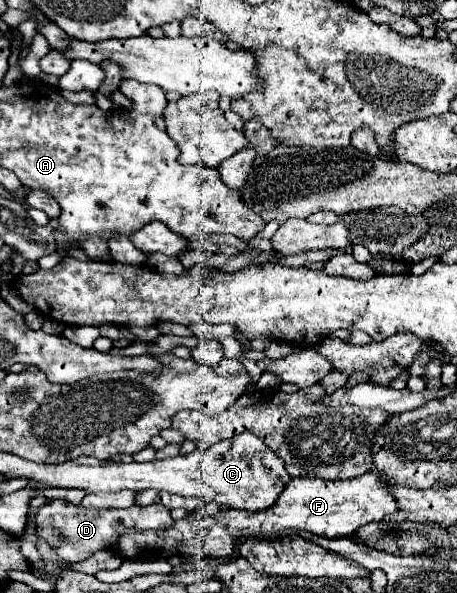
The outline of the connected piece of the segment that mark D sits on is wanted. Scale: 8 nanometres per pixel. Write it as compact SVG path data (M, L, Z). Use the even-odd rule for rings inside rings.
M48 500L36 514L36 532L40 538L44 538L50 548L60 556L64 562L82 562L90 558L94 552L100 552L108 548L110 544L118 542L120 534L126 530L162 530L170 528L174 520L170 518L170 510L162 506L130 506L126 510L84 510L80 506L74 506L66 500ZM58 534L66 538L64 544L58 544Z

